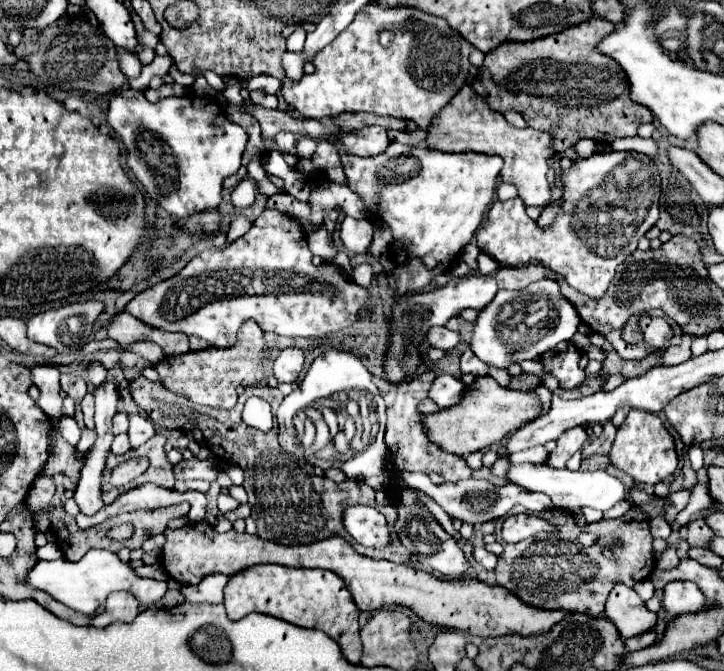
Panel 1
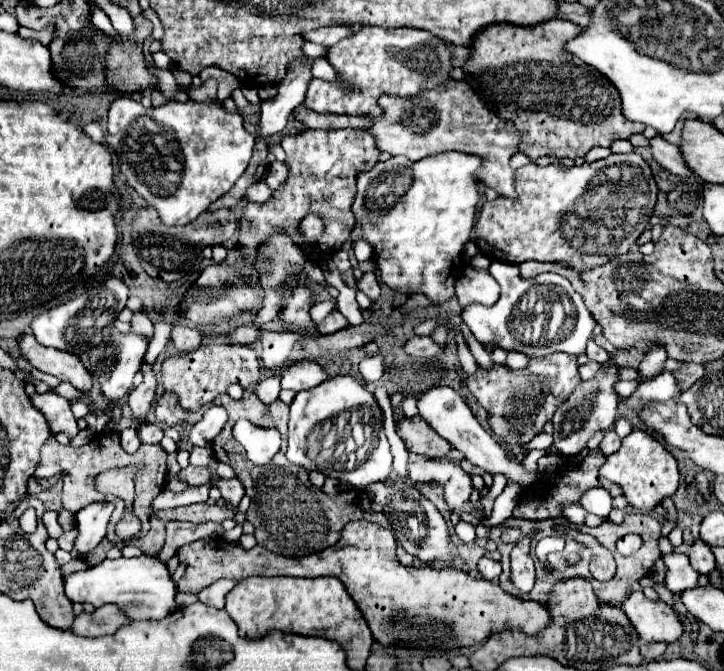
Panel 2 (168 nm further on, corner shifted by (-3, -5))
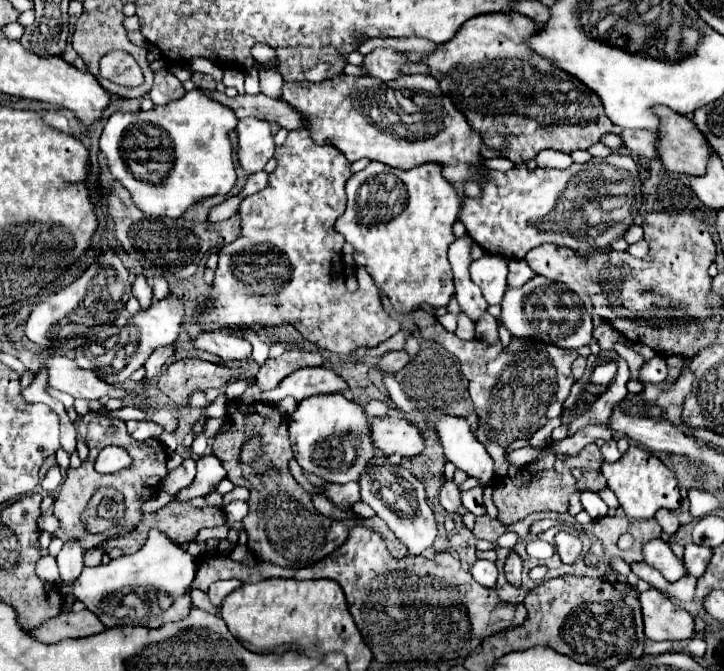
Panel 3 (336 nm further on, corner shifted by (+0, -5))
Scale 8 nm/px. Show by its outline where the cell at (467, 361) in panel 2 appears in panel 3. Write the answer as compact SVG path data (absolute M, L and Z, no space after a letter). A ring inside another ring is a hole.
M370 162L362 172L356 172L346 182L346 194L348 208L336 220L336 230L354 246L356 264L368 268L380 292L390 298L394 310L408 314L420 304L428 304L432 308L448 306L454 294L454 280L446 252L454 240L452 226L458 220L462 202L456 188L442 176L442 164L428 162L412 170L398 170L388 168L388 164L382 162Z

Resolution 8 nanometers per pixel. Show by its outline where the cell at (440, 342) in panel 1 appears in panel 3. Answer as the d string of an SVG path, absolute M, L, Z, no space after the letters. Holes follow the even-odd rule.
M398 350L398 352L388 352L384 354L384 358L378 362L380 370L390 370L390 372L398 372L400 368L404 368L410 362L410 354L406 350Z

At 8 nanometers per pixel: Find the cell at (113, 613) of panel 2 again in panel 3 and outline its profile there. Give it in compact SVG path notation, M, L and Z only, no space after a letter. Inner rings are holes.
M62 612L62 616L56 616L52 620L46 620L44 626L32 630L32 636L40 642L54 644L64 638L84 638L106 630L106 626L90 612Z

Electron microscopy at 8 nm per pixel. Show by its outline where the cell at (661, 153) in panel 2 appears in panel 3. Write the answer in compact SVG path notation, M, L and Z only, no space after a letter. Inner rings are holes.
M622 130L622 140L628 150L632 150L638 156L646 156L648 160L660 158L658 156L658 134L648 130Z

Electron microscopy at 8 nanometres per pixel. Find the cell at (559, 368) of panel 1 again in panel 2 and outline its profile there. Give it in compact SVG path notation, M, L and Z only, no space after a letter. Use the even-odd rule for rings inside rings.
M555 352L545 358L529 358L523 370L511 370L499 364L489 370L477 368L477 372L467 378L467 388L489 414L487 420L491 430L501 436L507 446L525 446L543 432L543 426L553 418L555 410L581 382L577 368L577 356Z

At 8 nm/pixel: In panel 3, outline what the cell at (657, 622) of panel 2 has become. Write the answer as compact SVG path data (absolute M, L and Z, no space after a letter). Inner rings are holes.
M650 588L640 594L642 618L644 618L644 634L650 640L688 640L694 634L692 616L674 606L668 596L660 590Z

